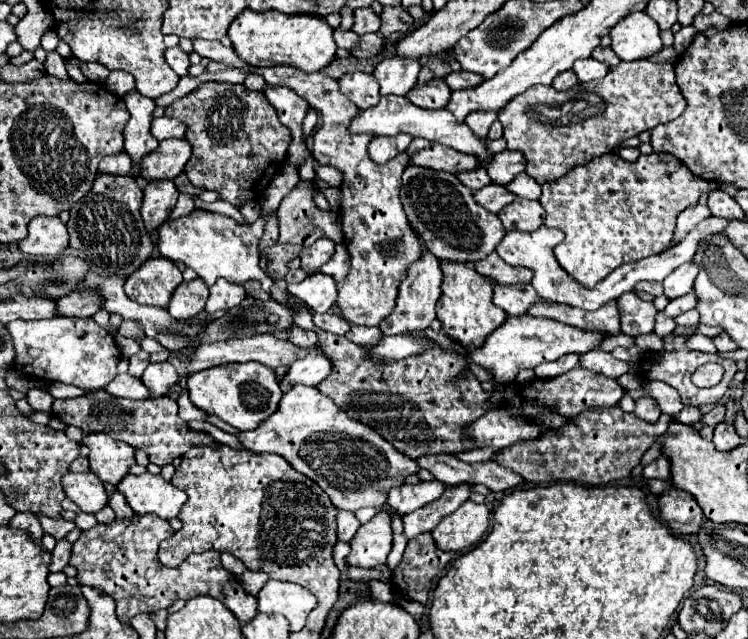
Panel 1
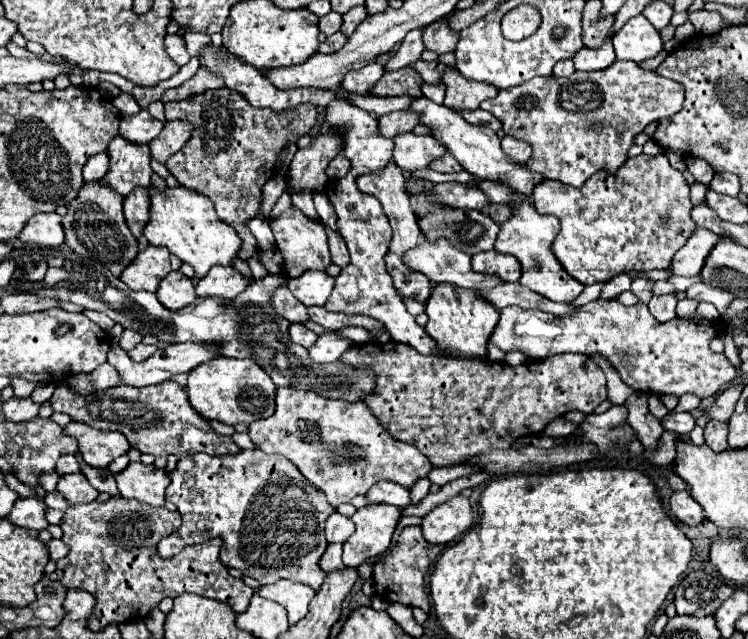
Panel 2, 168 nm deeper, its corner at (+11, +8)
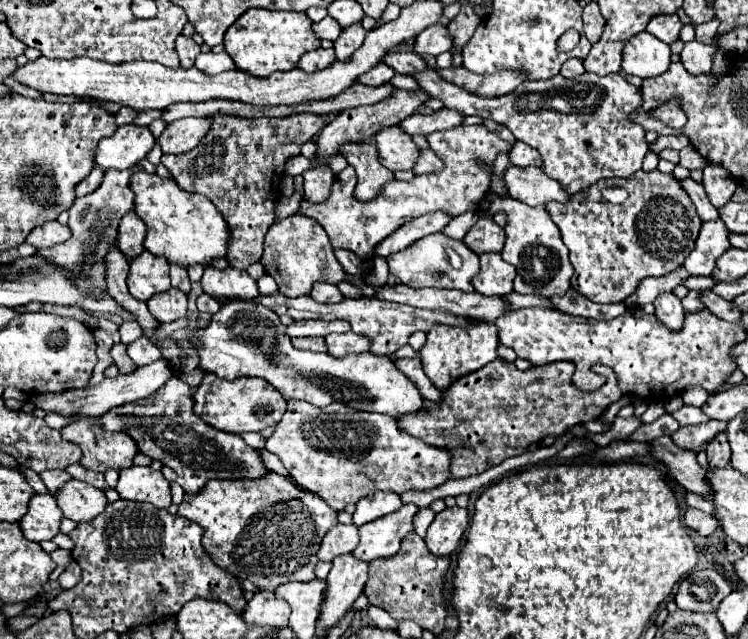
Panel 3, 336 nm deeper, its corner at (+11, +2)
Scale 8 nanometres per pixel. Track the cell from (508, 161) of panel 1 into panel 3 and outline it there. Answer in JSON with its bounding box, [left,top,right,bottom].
[510,142,542,168]

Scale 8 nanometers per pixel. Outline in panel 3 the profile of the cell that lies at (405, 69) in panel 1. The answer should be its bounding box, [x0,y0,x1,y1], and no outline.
[414,22,452,54]

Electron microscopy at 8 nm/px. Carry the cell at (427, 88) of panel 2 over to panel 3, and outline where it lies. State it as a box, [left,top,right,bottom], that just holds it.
[390,74,418,90]

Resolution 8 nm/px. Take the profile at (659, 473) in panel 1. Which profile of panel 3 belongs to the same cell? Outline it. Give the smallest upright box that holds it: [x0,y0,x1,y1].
[672,420,726,450]

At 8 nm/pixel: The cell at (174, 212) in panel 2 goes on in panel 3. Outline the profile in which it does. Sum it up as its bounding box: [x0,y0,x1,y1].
[130,170,228,268]

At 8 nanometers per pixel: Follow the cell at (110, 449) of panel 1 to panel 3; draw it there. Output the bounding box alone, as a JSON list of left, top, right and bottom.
[60,418,138,472]

